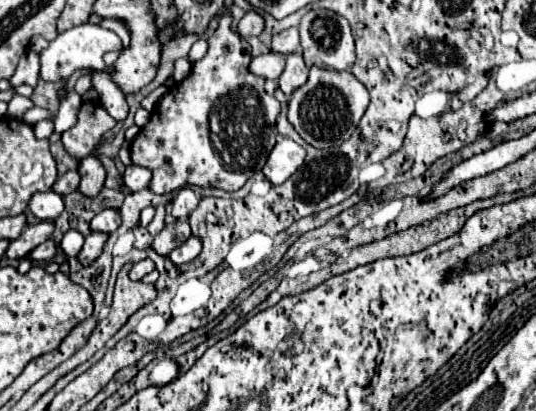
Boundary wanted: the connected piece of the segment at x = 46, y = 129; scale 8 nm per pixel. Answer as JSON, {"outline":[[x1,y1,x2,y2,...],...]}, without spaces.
{"outline":[[49,119,39,121,39,123,33,125,33,131,35,131,35,137,39,137,39,139,47,139,47,137,53,133,53,121,49,121]]}

